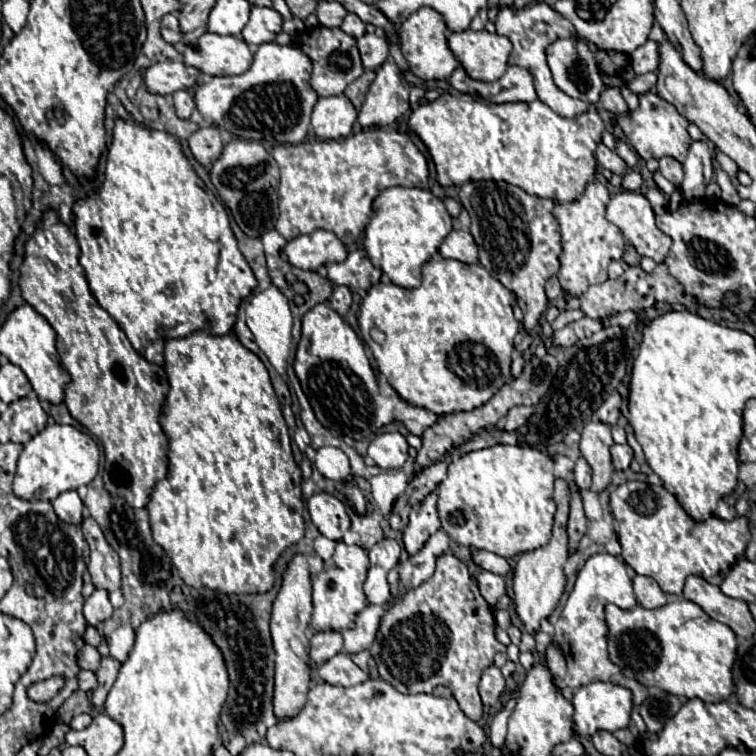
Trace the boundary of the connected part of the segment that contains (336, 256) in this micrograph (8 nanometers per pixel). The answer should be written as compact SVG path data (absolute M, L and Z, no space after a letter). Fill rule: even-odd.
M314 231L312 235L300 235L286 243L284 253L290 265L316 271L324 263L340 263L346 259L344 243L330 231Z

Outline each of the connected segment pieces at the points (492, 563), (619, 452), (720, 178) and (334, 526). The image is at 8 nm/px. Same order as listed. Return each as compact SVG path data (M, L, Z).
M472 551L472 559L476 565L480 565L482 569L490 571L490 573L496 573L496 575L506 575L510 571L510 563L496 555L496 553L488 553L488 551Z
M612 445L610 453L616 471L624 471L630 467L632 457L634 457L630 445Z
M718 169L716 170L716 174L717 183L720 185L722 191L721 200L730 205L738 205L742 199L737 193L727 173Z
M318 493L310 497L308 511L316 529L332 541L342 541L342 535L350 529L350 517L344 503L330 493Z

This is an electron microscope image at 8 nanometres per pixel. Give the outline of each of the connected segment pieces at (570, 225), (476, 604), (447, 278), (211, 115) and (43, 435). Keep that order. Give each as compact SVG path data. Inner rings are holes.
M592 181L586 185L586 191L580 199L572 203L556 203L552 215L556 217L562 231L562 257L558 281L572 295L584 293L590 285L602 283L608 279L606 269L612 259L622 259L624 253L624 237L616 225L606 221L604 211L610 201L608 189L600 181Z
M440 555L436 559L434 575L422 583L418 589L412 589L404 599L396 601L384 615L378 637L374 639L370 653L378 665L380 677L394 685L398 691L406 693L432 693L434 687L444 685L452 691L460 703L464 715L472 721L482 717L482 701L478 695L478 681L486 667L492 665L496 653L506 651L506 647L496 639L496 621L490 605L482 599L476 581L470 577L468 567L454 555Z
M430 259L422 267L422 285L416 289L402 289L390 281L374 285L360 303L358 325L364 343L374 353L380 373L400 393L400 397L436 415L446 415L484 405L510 379L514 337L520 329L520 323L514 319L513 303L513 294L482 269L482 265ZM372 327L384 331L386 341L382 345L370 339Z
M262 43L254 53L250 69L242 75L232 77L212 77L208 83L196 87L194 101L198 113L208 125L228 131L230 135L244 141L268 141L268 143L300 143L310 127L310 113L318 95L310 89L310 59L294 45Z
M46 425L36 437L32 437L20 455L18 471L14 477L14 495L26 501L34 499L56 499L64 491L78 489L80 485L88 485L98 473L100 451L94 439L70 425Z

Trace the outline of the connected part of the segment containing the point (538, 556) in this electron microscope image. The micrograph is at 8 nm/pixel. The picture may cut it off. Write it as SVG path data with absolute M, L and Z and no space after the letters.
M566 479L554 481L554 501L558 505L558 511L554 515L554 529L552 537L544 547L538 547L534 551L526 551L518 557L514 567L514 605L520 621L528 629L528 633L536 633L540 629L540 621L548 617L554 607L558 605L558 599L564 591L566 577L564 577L564 563L568 559L568 535L566 535L566 523L568 523L568 511L570 511L570 483Z

